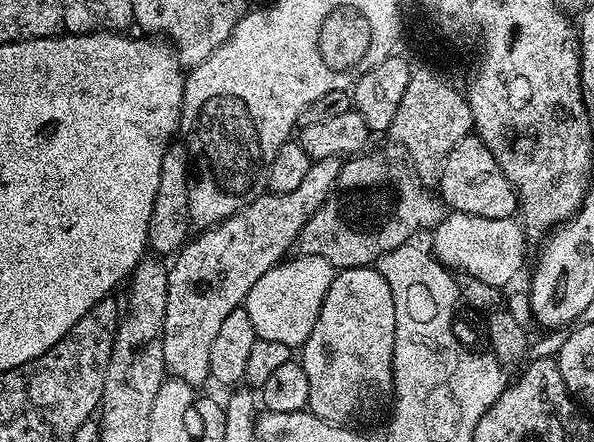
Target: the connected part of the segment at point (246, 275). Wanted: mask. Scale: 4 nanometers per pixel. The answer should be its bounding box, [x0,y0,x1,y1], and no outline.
[162,157,341,389]

